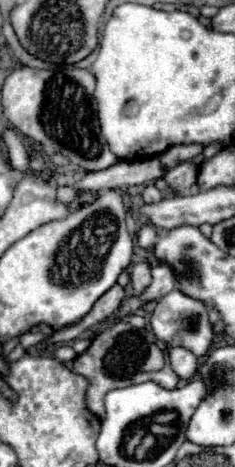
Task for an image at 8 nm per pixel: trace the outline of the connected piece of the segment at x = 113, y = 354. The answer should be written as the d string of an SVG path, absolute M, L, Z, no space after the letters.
M116 322L108 330L100 332L92 340L90 348L84 354L74 358L74 368L72 370L76 374L82 374L90 382L88 392L86 392L86 404L92 410L92 414L96 414L100 420L104 418L104 396L114 388L126 388L126 386L132 386L132 384L138 384L138 382L148 382L148 380L152 380L152 382L156 382L156 384L160 384L162 388L168 388L168 390L176 388L178 376L174 374L174 370L170 368L168 362L158 372L142 372L140 370L140 364L142 364L140 344L144 342L144 338L150 338L150 332L146 332L146 330L138 332L128 322Z

